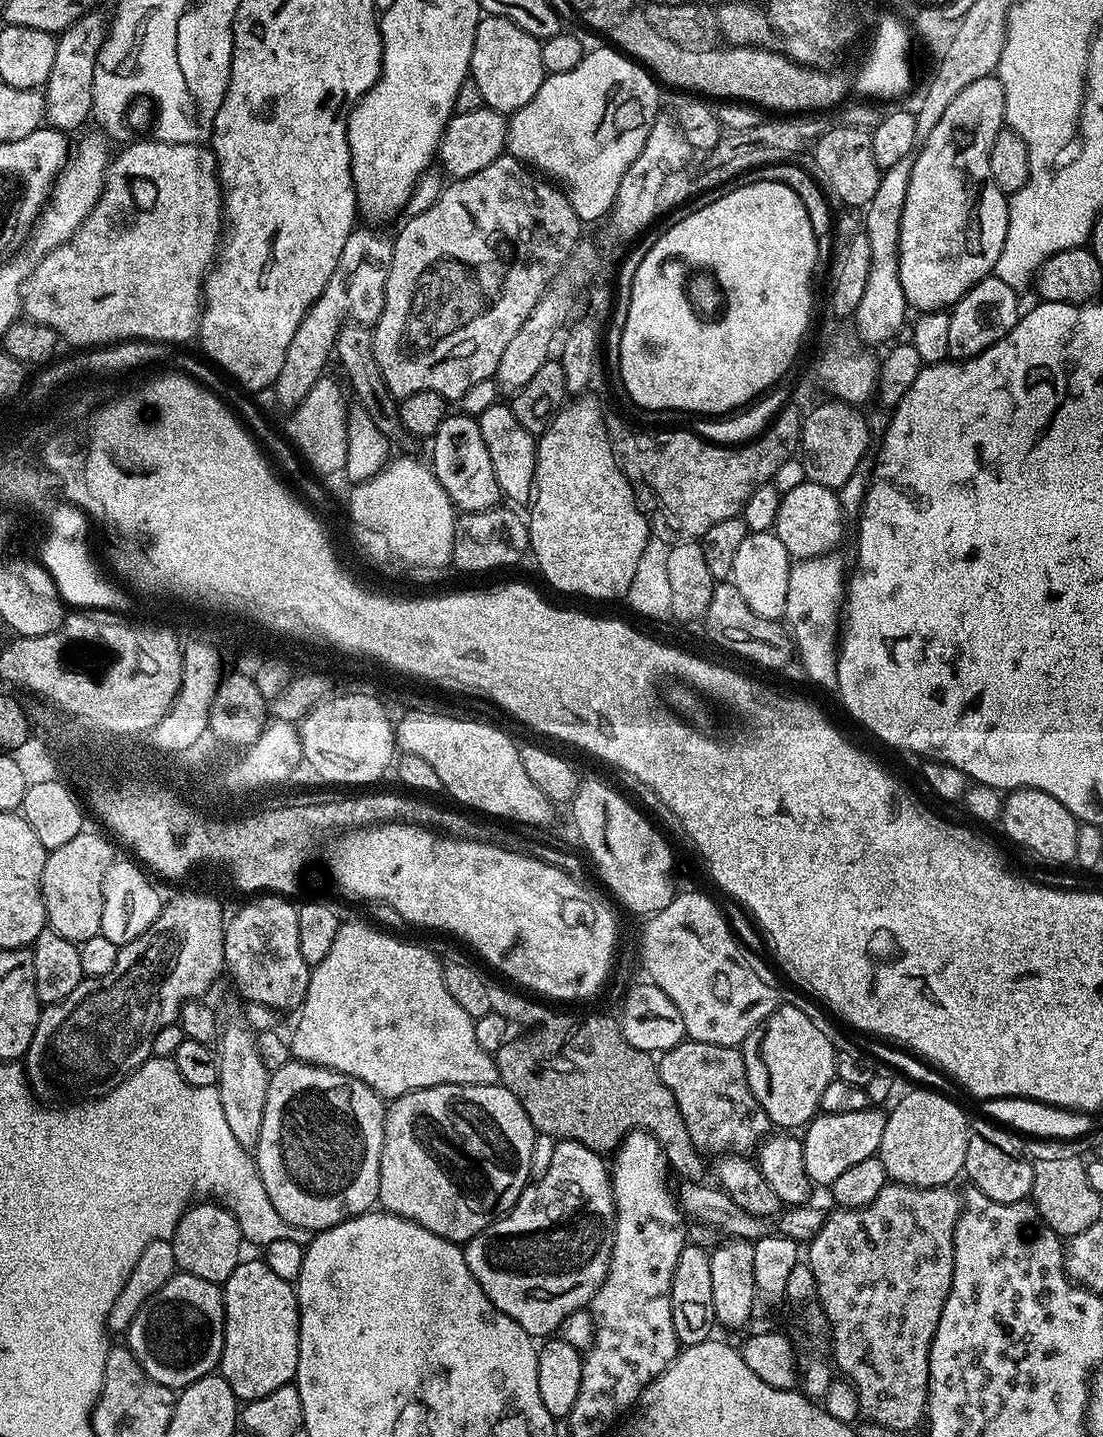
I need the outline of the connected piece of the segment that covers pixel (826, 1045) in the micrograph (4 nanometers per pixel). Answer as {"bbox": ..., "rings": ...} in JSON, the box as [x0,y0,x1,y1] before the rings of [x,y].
{"bbox":[742,1003,838,1130],"rings":[[[781,1003],[744,1039],[742,1051],[750,1090],[772,1125],[780,1130],[800,1130],[818,1115],[822,1093],[836,1079],[838,1048],[802,1009]]]}

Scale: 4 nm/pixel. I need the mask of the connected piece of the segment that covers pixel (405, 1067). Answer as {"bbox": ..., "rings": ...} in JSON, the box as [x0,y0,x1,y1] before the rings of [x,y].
{"bbox":[290,923,500,1102],"rings":[[[341,923],[326,958],[322,958],[322,962],[311,969],[306,998],[298,1009],[298,1015],[300,1017],[296,1020],[296,1029],[293,1030],[292,1036],[290,1035],[291,1055],[295,1059],[302,1061],[303,1064],[317,1064],[323,1068],[332,1068],[335,1072],[358,1078],[366,1082],[366,1086],[370,1086],[388,1102],[419,1088],[429,1088],[439,1084],[494,1084],[500,1078],[493,1053],[482,1050],[482,1046],[478,1046],[478,1038],[474,1038],[475,1019],[470,1014],[466,1014],[466,1010],[462,1010],[462,1006],[458,1006],[458,1002],[450,998],[450,990],[446,990],[442,960],[439,960],[430,949],[423,948],[420,944],[411,944],[408,940],[387,936],[386,933],[379,932],[378,929],[371,928],[368,924]]]}

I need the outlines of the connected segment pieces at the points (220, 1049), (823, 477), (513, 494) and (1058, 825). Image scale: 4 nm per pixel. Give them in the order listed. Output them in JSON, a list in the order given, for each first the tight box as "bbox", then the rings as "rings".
[{"bbox":[214,1023,270,1150],"rings":[[[243,1023],[228,1024],[225,1028],[223,1025],[214,1051],[220,1062],[220,1079],[216,1089],[222,1098],[222,1111],[226,1114],[226,1122],[241,1146],[249,1150],[255,1149],[262,1134],[262,1114],[266,1110],[266,1090],[270,1075],[260,1057],[257,1037]]]},{"bbox":[801,400,870,490],"rings":[[[826,400],[803,417],[801,449],[811,466],[807,477],[816,484],[838,490],[859,469],[859,460],[870,442],[870,430],[861,412],[859,407],[844,401]]]},{"bbox":[478,402,537,505],"rings":[[[504,402],[490,406],[490,410],[482,410],[478,417],[482,438],[486,442],[486,451],[490,454],[490,462],[494,466],[494,478],[498,478],[500,495],[513,505],[527,505],[534,495],[536,483],[536,441],[537,437],[518,418],[514,418],[514,410]]]},{"bbox":[1002,788,1078,864],"rings":[[[1017,788],[1004,796],[1002,825],[1004,832],[1016,844],[1029,848],[1036,856],[1044,860],[1053,860],[1056,864],[1072,864],[1076,859],[1078,846],[1078,821],[1066,810],[1058,798],[1046,794],[1037,788]]]}]

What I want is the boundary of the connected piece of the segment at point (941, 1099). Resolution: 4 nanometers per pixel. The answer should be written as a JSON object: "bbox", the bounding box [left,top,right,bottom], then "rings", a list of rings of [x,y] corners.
{"bbox":[878,1091,970,1188],"rings":[[[920,1091],[924,1092],[908,1092],[891,1105],[878,1155],[889,1181],[919,1188],[942,1188],[963,1173],[970,1120],[950,1097],[943,1096],[943,1091]]]}

